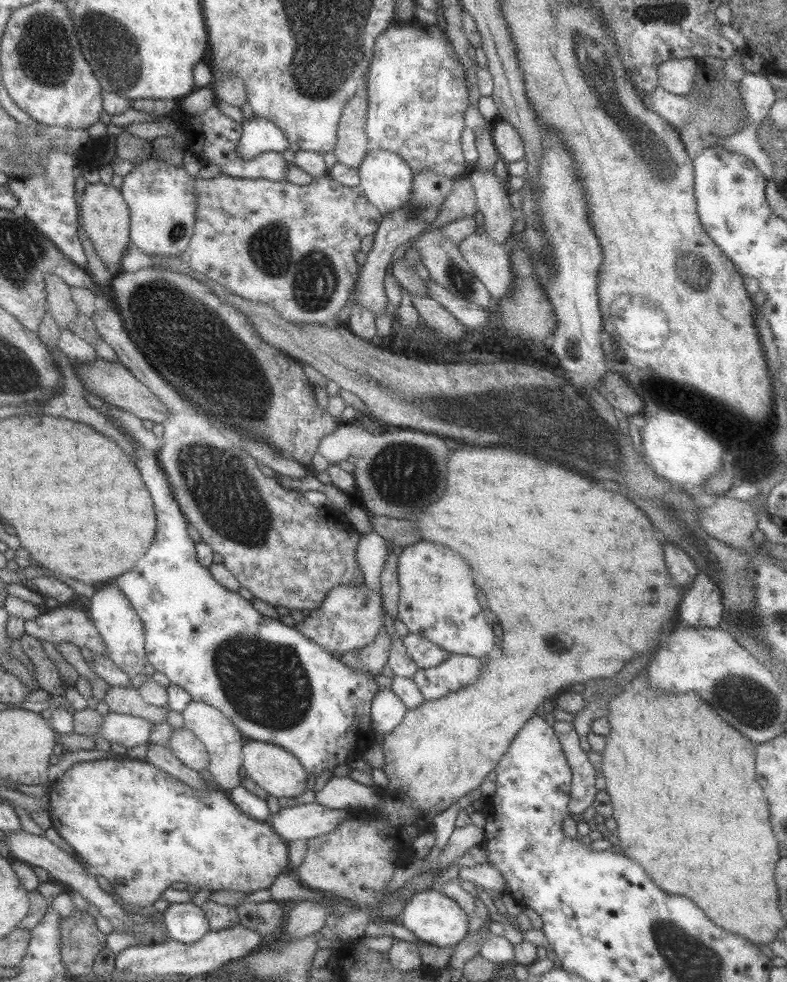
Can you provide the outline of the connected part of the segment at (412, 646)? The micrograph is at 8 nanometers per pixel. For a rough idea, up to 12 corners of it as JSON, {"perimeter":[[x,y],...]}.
{"perimeter":[[413,633],[403,636],[406,653],[418,668],[433,668],[449,656]]}

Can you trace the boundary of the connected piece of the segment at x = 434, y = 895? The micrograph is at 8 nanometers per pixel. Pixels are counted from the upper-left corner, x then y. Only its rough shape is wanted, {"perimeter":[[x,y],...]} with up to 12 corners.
{"perimeter":[[433,889],[409,896],[403,928],[436,947],[466,936],[469,915]]}

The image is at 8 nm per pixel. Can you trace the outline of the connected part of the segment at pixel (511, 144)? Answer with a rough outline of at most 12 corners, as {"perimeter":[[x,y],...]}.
{"perimeter":[[494,119],[491,138],[506,164],[524,158],[520,134]]}

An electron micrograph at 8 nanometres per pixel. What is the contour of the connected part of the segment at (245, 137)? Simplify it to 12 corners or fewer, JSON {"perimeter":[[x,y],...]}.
{"perimeter":[[243,120],[235,151],[251,158],[289,148],[271,120]]}

